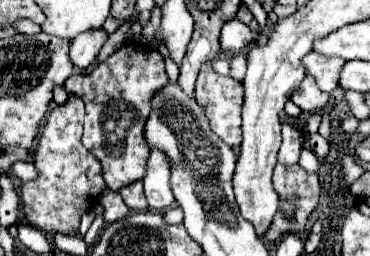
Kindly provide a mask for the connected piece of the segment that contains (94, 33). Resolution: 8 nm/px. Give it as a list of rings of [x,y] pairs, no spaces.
[[[90,30],[90,32],[78,34],[70,44],[70,52],[68,52],[70,62],[76,68],[86,70],[96,60],[106,38],[108,38],[108,34],[104,30]]]

